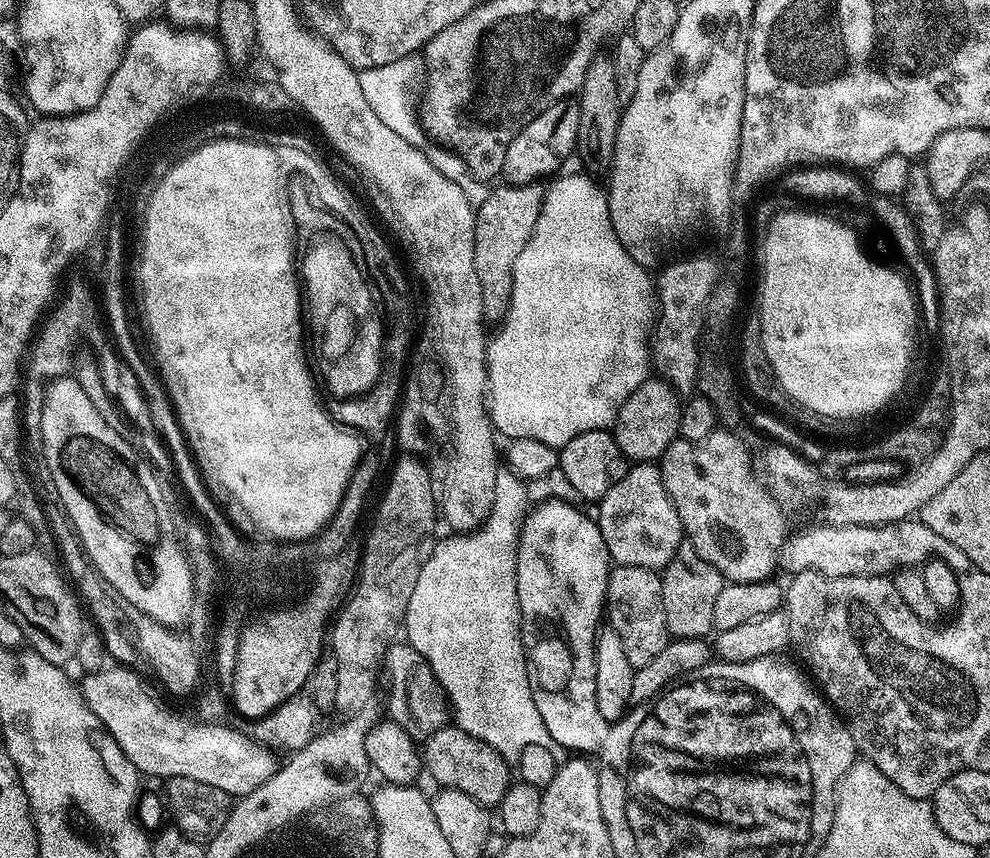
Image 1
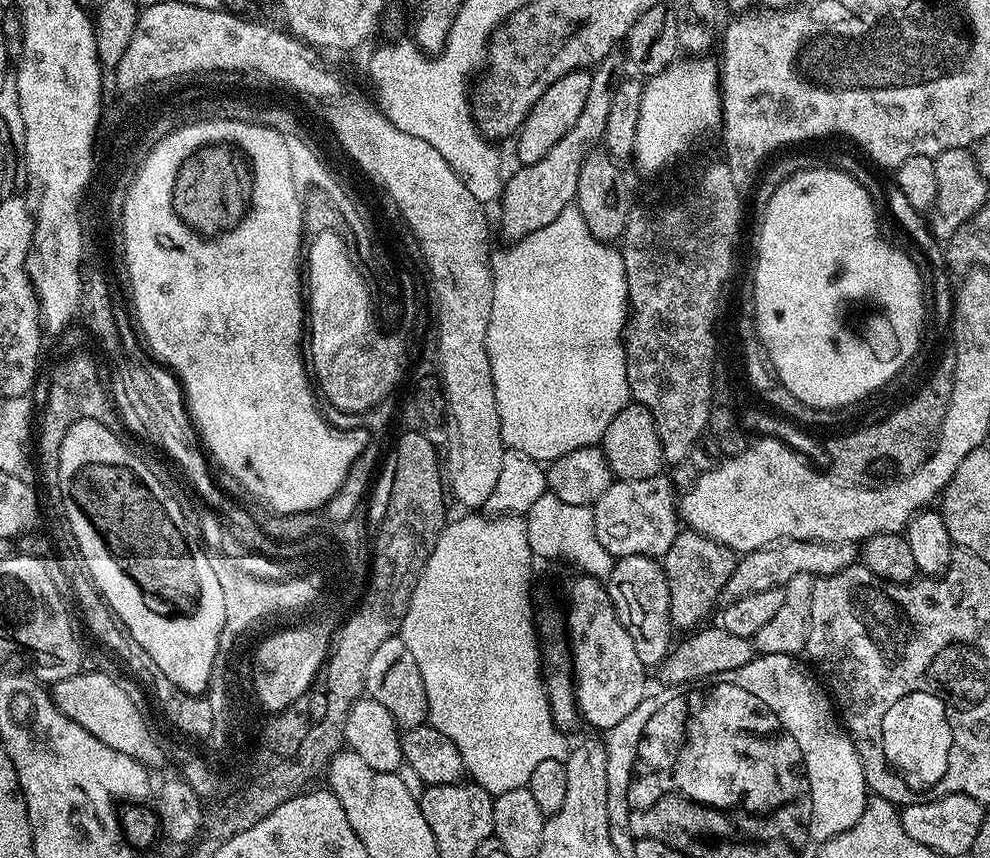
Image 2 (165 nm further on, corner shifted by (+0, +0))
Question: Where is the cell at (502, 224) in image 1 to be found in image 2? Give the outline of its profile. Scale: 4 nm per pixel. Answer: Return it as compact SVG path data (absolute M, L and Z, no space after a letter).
M616 58L603 60L598 68L601 71L600 76L599 72L593 75L586 106L582 106L582 114L578 114L578 122L574 127L557 144L550 146L546 158L538 158L538 162L517 167L517 172L507 177L498 201L500 228L504 231L505 241L515 242L523 236L529 236L534 230L542 230L542 226L558 218L558 214L562 214L562 210L566 210L575 201L584 158L595 145L592 143L595 140L597 143L604 135L614 85L621 75Z

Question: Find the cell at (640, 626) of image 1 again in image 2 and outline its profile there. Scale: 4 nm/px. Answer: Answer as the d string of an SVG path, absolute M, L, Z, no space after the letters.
M651 556L619 557L606 581L606 587L622 626L626 626L626 634L630 634L630 639L634 642L634 651L638 653L638 658L642 658L645 666L659 666L674 647L674 629L670 618L670 586L666 582L663 563Z

